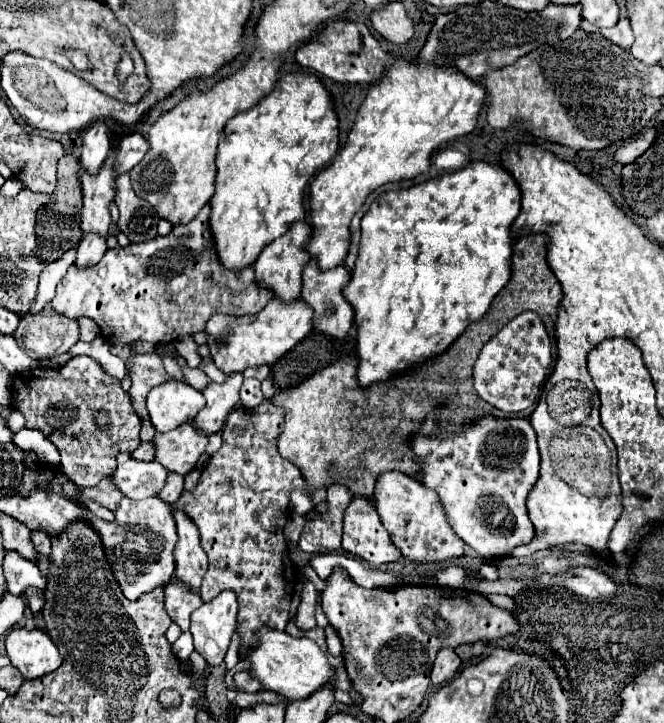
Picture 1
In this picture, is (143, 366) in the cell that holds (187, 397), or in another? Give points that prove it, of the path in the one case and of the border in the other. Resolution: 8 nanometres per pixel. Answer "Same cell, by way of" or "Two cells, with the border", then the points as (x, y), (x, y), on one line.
Two cells, with the border (149, 419), (146, 407), (146, 399), (149, 392), (155, 386), (159, 386), (159, 384), (170, 379)

